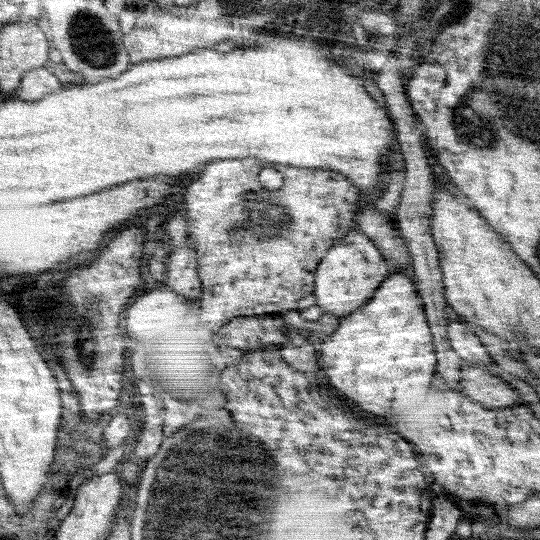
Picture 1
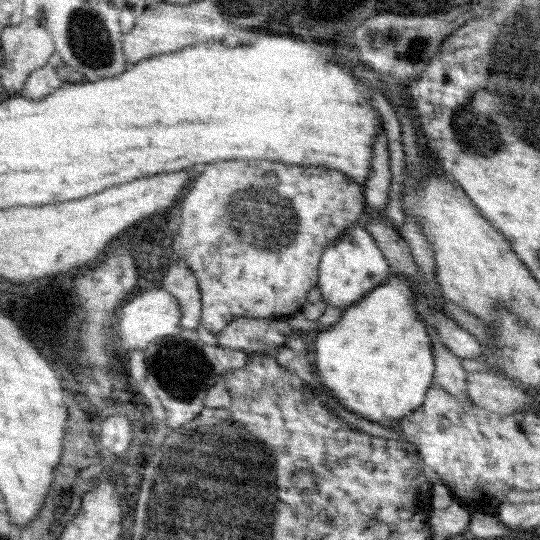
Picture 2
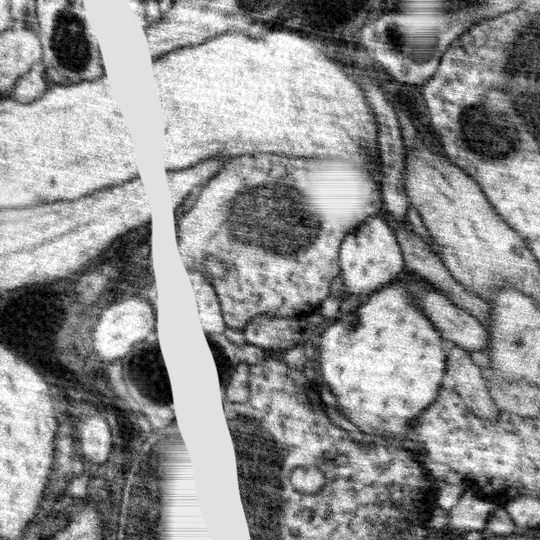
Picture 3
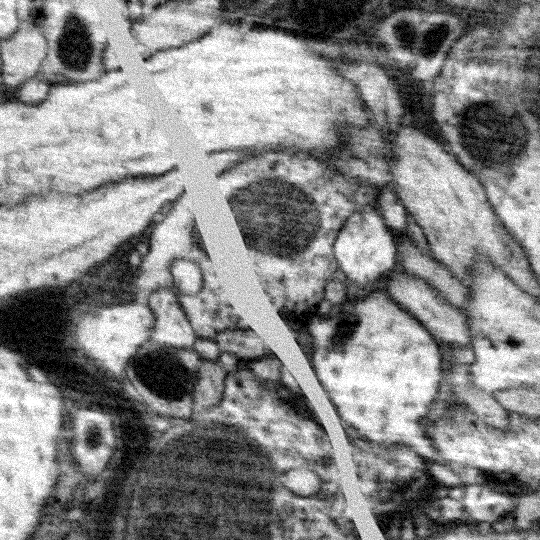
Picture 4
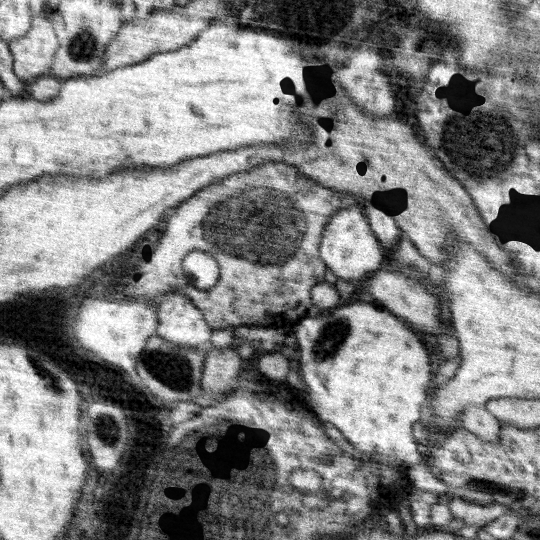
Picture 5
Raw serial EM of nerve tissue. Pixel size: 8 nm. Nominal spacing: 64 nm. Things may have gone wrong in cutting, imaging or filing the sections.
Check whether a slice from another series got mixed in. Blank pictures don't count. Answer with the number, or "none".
none

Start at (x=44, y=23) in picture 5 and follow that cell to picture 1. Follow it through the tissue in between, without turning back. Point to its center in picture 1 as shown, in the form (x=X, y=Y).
(x=21, y=48)

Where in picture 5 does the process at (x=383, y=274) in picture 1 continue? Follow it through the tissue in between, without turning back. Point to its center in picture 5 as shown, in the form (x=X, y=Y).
(x=349, y=248)

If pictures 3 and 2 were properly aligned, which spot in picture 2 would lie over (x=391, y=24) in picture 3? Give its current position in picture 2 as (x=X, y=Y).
(x=388, y=25)

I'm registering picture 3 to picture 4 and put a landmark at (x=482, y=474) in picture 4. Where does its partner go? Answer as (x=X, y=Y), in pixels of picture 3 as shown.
(x=475, y=479)

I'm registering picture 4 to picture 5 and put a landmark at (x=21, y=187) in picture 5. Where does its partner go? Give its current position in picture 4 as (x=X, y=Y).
(x=11, y=191)

